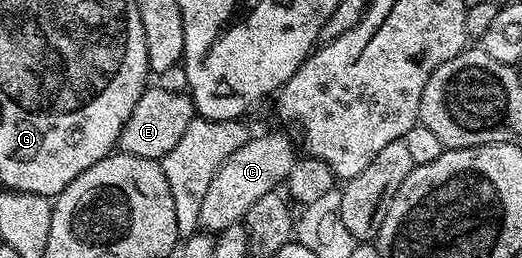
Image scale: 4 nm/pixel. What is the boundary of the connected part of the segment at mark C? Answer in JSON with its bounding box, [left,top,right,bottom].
[198,131,298,233]

